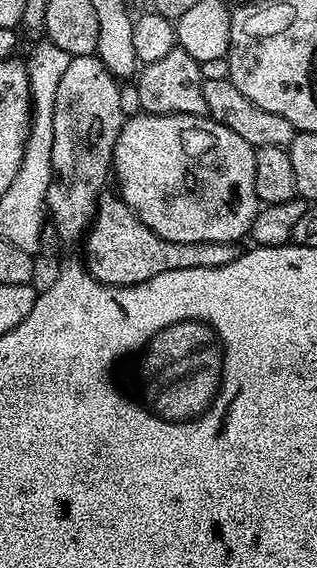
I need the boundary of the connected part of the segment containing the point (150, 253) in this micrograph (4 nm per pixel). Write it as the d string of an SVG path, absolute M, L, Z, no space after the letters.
M104 195L99 201L99 206L95 210L95 218L91 221L87 232L87 256L85 255L85 263L88 272L94 280L101 284L113 284L120 288L128 288L130 284L140 284L141 282L149 282L149 278L157 278L157 274L165 274L169 270L197 270L198 268L216 268L217 266L229 266L229 262L233 262L239 256L241 251L238 243L230 244L229 242L197 242L196 244L186 244L185 242L169 242L165 238L161 238L157 234L153 234L153 230L149 230L149 226L145 226L141 221L135 219L133 210L129 210L129 206L125 201L120 200L118 195Z

